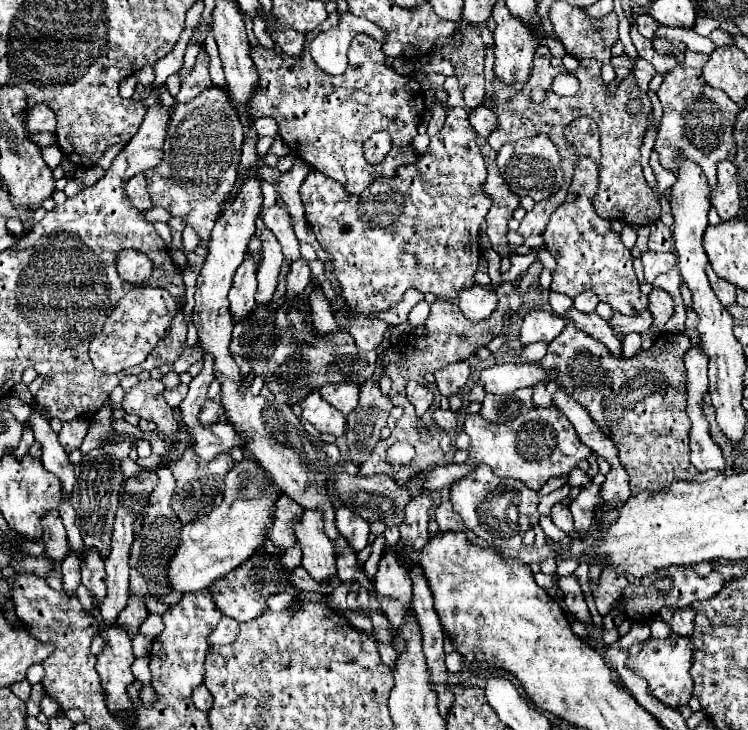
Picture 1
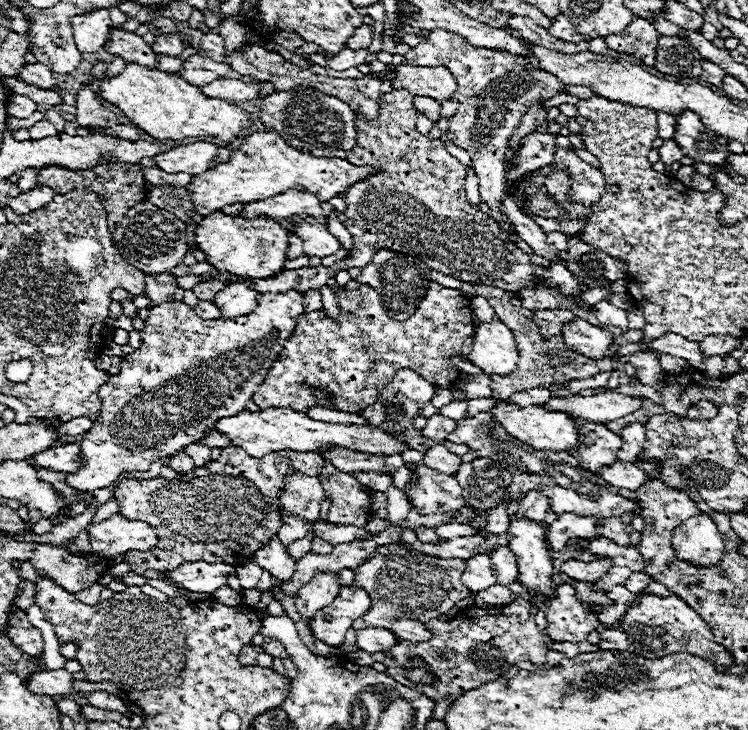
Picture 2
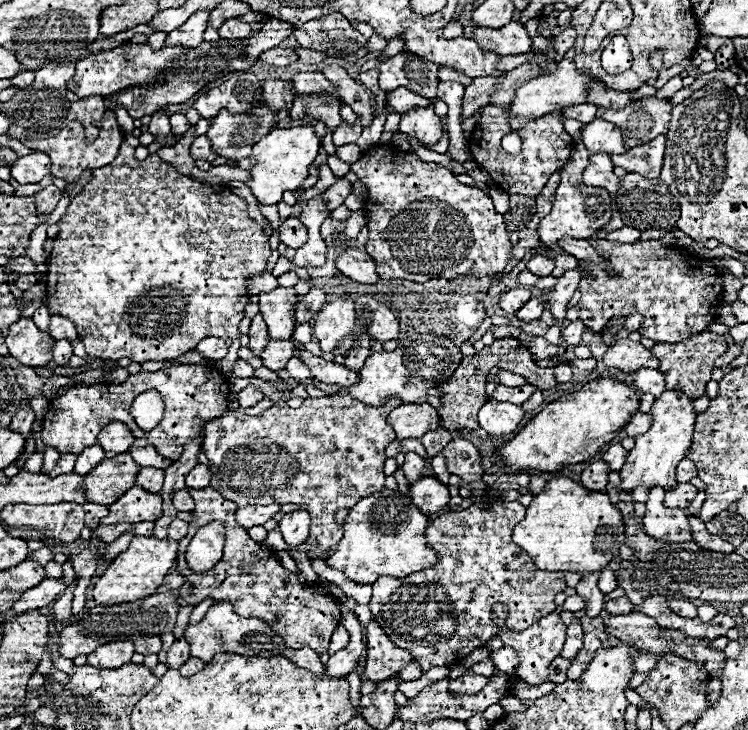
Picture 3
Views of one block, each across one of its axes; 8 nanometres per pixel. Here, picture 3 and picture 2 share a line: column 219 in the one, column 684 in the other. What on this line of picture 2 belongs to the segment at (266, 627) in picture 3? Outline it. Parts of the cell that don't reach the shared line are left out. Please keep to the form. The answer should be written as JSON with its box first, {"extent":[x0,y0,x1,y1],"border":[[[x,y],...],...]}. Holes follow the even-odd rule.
{"extent":[620,594,732,670],"border":[[[638,594],[638,600],[632,602],[626,612],[620,616],[620,630],[628,634],[634,644],[634,652],[644,658],[660,658],[676,652],[694,654],[704,660],[712,660],[718,670],[732,666],[732,656],[726,648],[712,640],[712,630],[702,622],[702,618],[678,596],[654,596]]]}

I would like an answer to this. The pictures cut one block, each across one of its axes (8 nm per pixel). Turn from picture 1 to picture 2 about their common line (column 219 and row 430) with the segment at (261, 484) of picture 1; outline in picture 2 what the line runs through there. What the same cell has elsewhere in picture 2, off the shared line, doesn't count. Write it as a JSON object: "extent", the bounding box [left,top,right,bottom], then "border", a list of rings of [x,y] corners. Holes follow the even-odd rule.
{"extent":[490,404,580,452],"border":[[[498,404],[490,410],[496,416],[496,422],[500,422],[504,426],[504,430],[508,434],[512,434],[514,438],[534,446],[536,450],[552,450],[552,452],[570,452],[570,450],[578,450],[580,448],[580,440],[578,440],[578,428],[574,424],[574,420],[568,414],[562,412],[546,412],[538,406],[514,406],[514,404]]]}

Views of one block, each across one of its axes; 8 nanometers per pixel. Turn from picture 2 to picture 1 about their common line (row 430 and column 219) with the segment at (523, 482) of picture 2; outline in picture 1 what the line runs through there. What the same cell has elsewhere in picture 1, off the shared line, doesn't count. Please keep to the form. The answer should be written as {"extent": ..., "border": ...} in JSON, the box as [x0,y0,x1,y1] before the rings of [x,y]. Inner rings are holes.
{"extent":[169,452,234,524],"border":[[[192,452],[184,454],[184,460],[169,465],[172,476],[176,480],[176,490],[172,496],[172,510],[174,514],[180,518],[182,524],[194,522],[200,516],[206,516],[208,512],[212,512],[214,506],[218,506],[222,502],[224,496],[224,476],[234,468],[234,460],[228,452],[218,454],[216,460],[200,460],[196,456],[192,456]]]}

